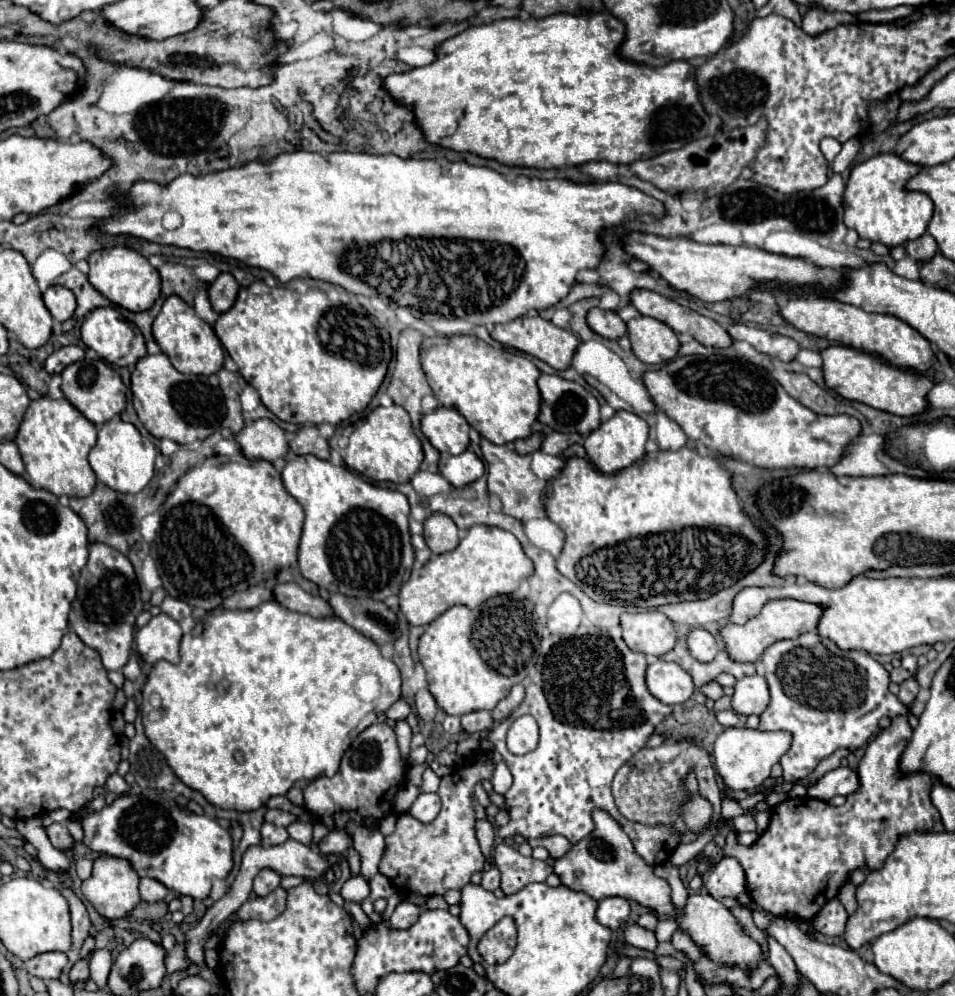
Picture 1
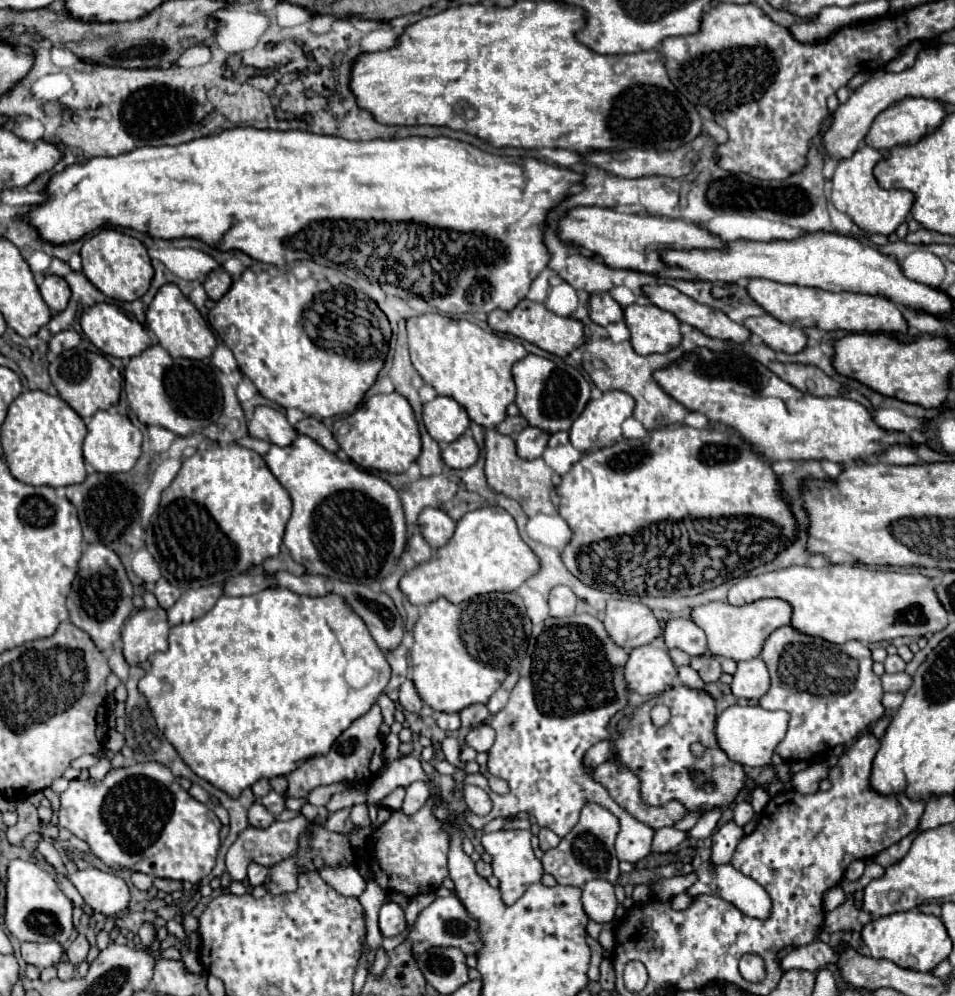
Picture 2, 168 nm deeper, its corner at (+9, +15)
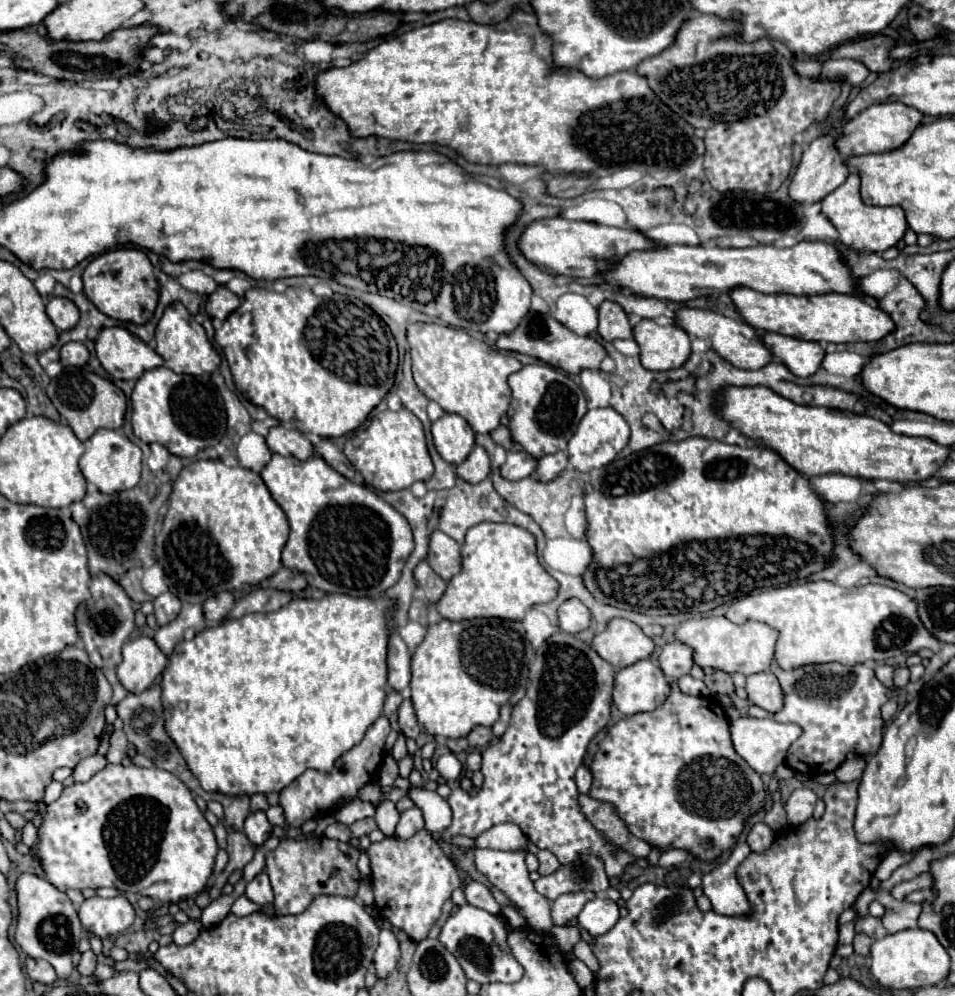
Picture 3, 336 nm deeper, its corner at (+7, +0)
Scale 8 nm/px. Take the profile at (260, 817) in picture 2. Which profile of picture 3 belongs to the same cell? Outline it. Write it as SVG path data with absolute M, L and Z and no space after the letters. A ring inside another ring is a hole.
M253 812L245 820L245 834L251 842L261 846L271 836L271 824L265 816L265 812Z

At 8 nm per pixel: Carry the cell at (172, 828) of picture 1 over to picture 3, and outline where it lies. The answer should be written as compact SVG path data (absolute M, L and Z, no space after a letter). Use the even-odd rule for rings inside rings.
M107 764L101 772L97 772L89 782L83 784L75 784L71 788L65 788L63 794L59 796L59 800L55 800L53 804L47 804L47 814L43 818L43 824L39 828L39 844L35 846L37 856L41 858L43 870L47 880L57 888L57 890L67 890L67 888L99 888L99 886L113 886L119 892L135 892L135 894L143 894L143 896L151 896L153 900L161 900L161 902L179 902L181 898L193 898L199 892L205 890L209 878L213 876L213 864L215 864L215 856L217 856L217 840L213 834L211 824L205 820L203 812L199 810L199 806L195 804L191 792L187 790L187 786L171 772L161 770L161 768L137 768L137 766L121 766L121 764Z

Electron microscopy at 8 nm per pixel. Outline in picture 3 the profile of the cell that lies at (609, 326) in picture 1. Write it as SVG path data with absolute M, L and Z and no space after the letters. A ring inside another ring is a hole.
M603 302L599 306L599 328L597 328L597 332L607 342L633 336L631 326L627 322L627 314L615 302Z

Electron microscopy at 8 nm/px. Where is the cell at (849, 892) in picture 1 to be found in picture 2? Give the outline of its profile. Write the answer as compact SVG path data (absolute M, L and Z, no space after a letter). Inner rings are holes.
M849 895L847 903L843 903L841 907L837 907L835 911L829 911L825 915L825 923L823 923L823 931L827 933L835 933L835 931L861 931L865 923L871 921L871 915L867 911L859 911L853 905L853 897Z

